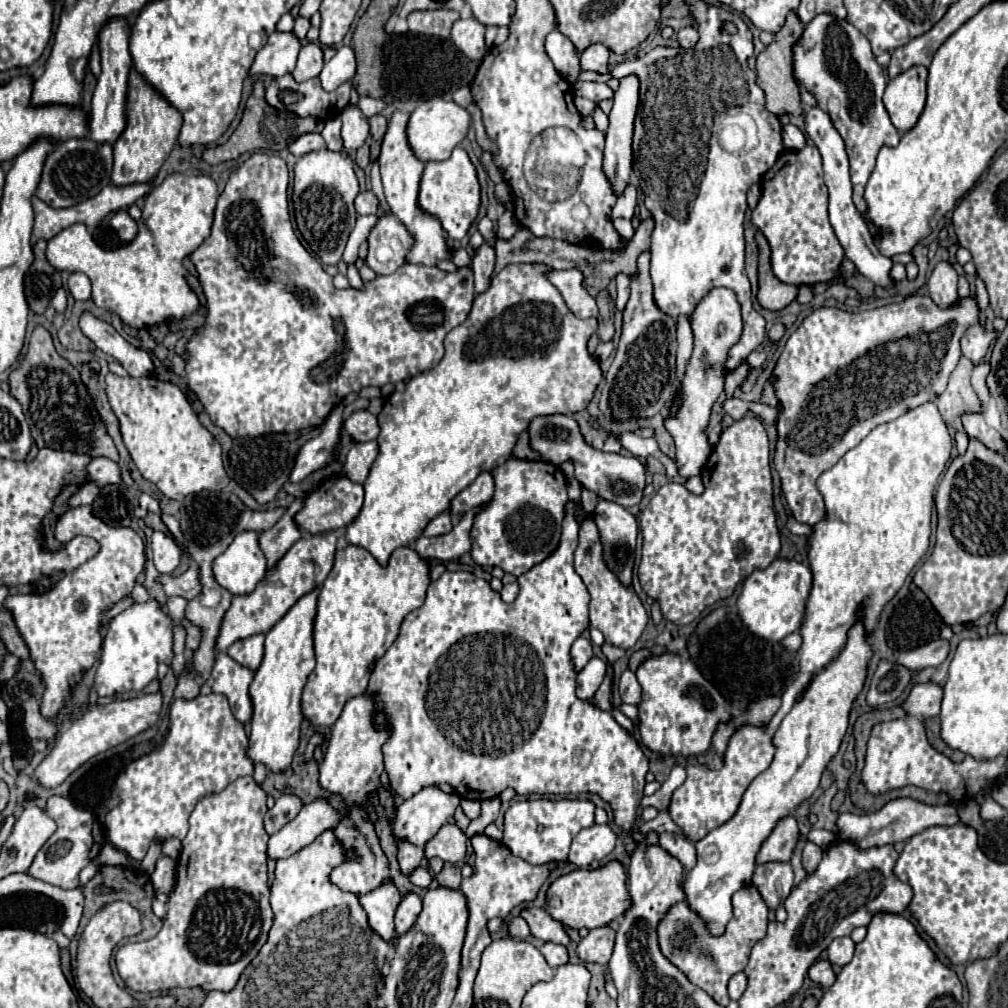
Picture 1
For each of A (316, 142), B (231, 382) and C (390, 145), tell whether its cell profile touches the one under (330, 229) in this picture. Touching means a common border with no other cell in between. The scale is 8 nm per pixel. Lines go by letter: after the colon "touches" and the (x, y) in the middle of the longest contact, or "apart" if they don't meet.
A: touches (311, 151)
B: touches (320, 261)
C: apart

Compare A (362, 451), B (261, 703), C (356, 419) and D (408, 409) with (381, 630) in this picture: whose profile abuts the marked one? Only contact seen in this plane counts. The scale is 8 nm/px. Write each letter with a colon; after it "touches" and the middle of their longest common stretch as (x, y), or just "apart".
A: apart
B: touches (314, 653)
C: apart
D: touches (373, 556)

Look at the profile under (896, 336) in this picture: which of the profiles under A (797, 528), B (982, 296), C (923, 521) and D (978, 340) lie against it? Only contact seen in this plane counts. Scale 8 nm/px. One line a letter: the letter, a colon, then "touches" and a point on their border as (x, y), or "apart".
A: touches (801, 522)
B: touches (977, 306)
C: touches (852, 448)
D: touches (964, 336)

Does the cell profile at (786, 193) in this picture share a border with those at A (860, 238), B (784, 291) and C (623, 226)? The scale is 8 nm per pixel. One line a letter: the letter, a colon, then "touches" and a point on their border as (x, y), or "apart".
A: touches (828, 201)
B: touches (771, 262)
C: apart

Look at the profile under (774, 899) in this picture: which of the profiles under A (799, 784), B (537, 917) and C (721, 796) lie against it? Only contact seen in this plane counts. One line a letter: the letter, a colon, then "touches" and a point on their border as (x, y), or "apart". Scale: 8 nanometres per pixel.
A: touches (752, 873)
B: apart
C: apart

